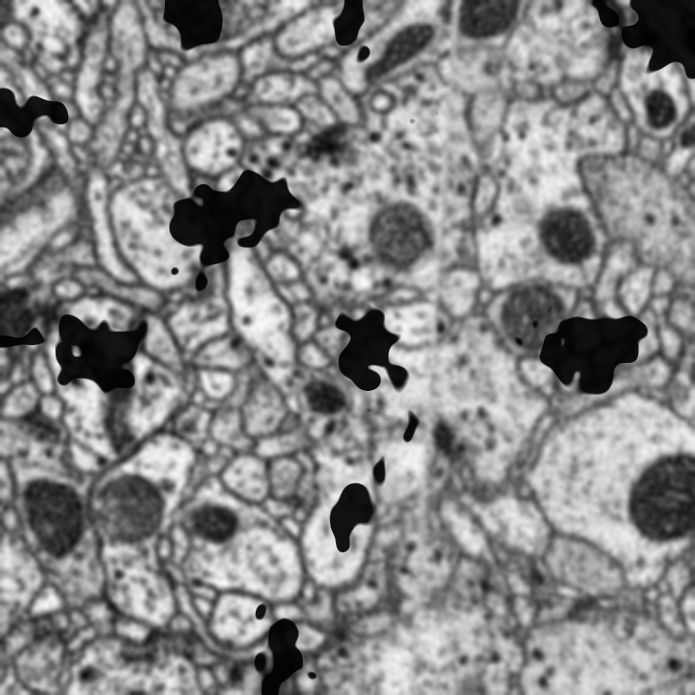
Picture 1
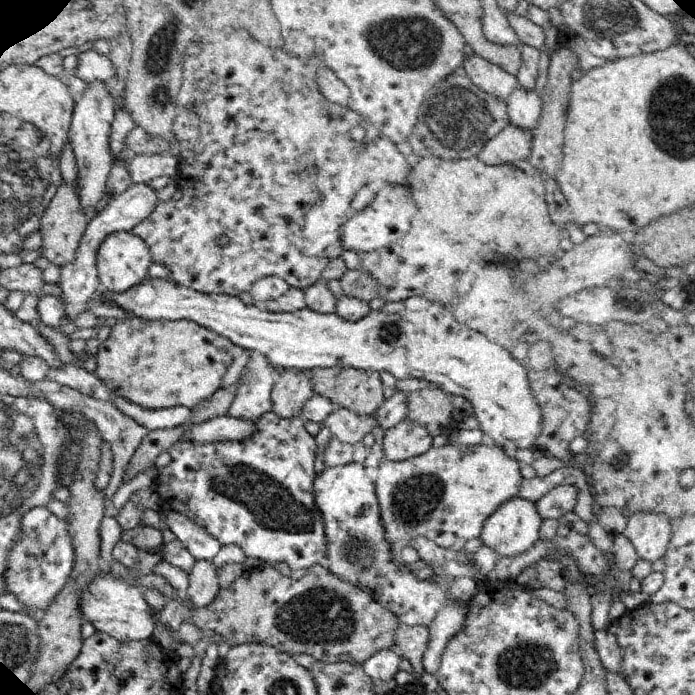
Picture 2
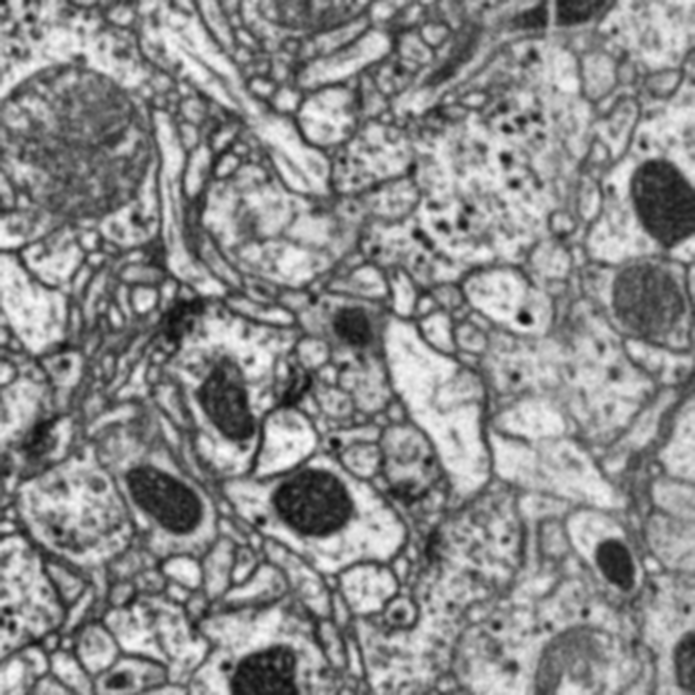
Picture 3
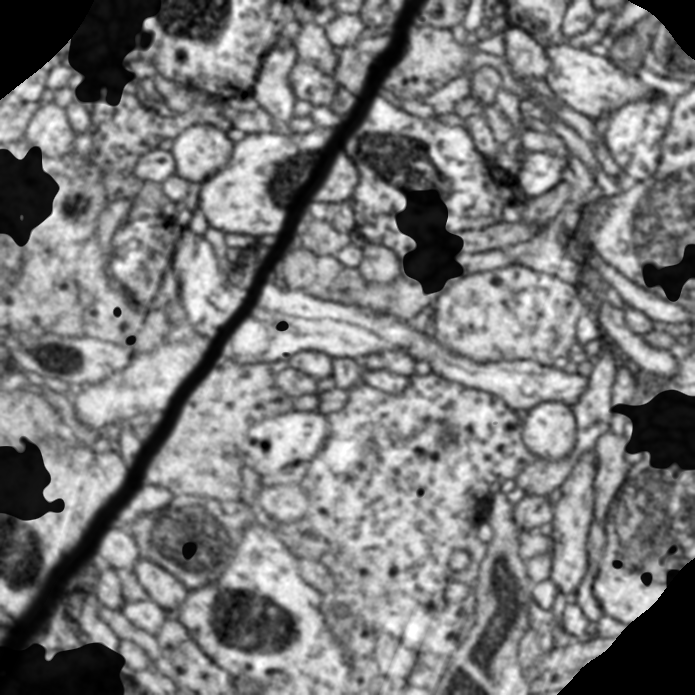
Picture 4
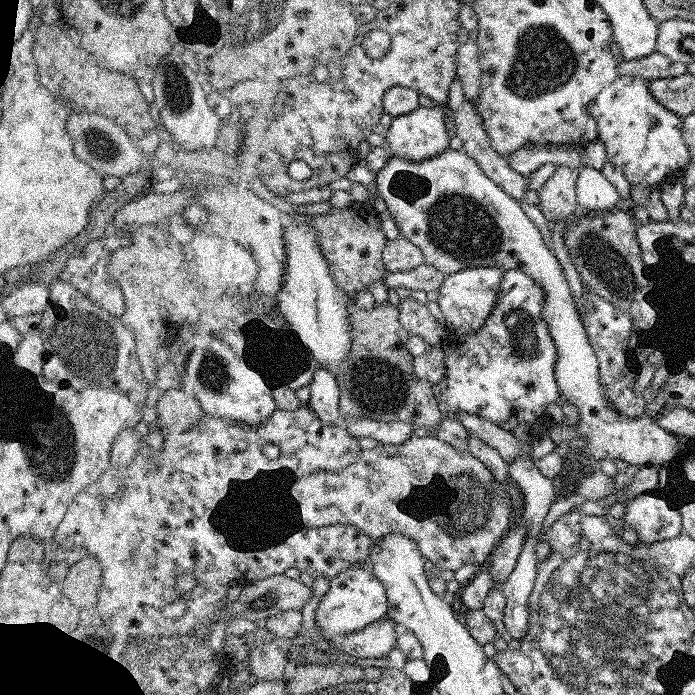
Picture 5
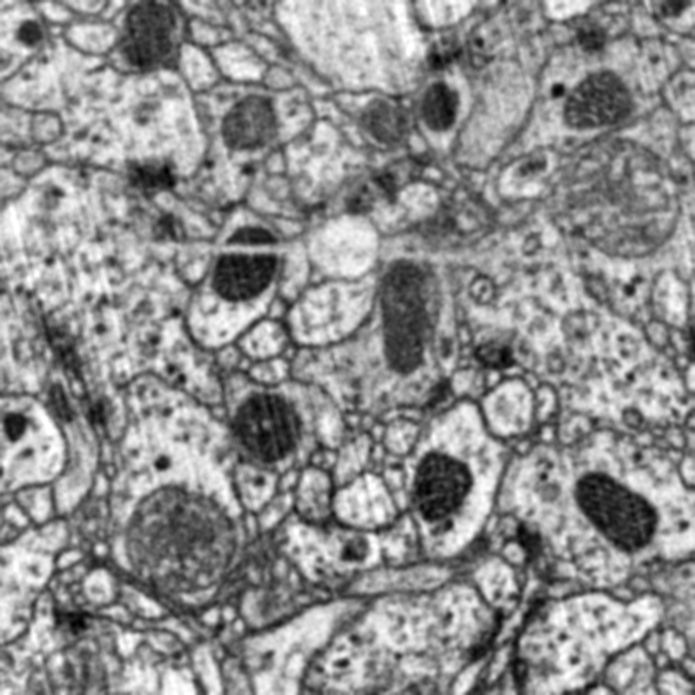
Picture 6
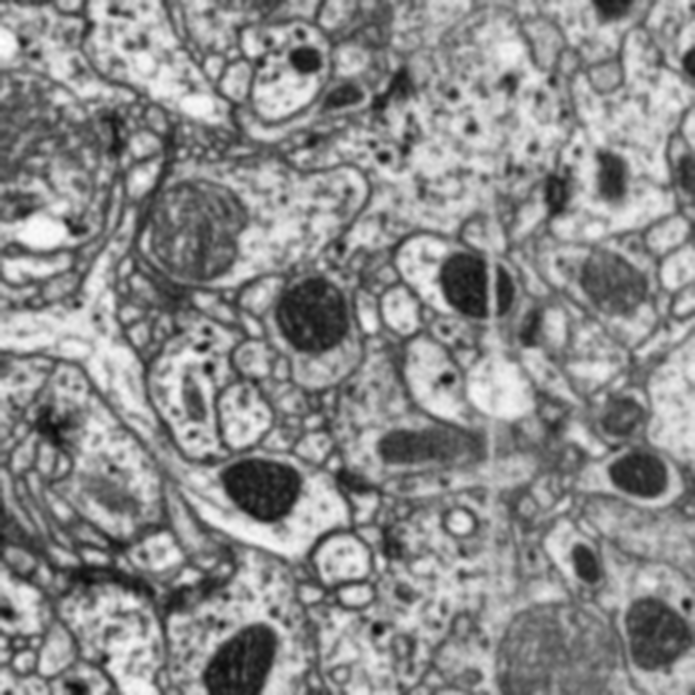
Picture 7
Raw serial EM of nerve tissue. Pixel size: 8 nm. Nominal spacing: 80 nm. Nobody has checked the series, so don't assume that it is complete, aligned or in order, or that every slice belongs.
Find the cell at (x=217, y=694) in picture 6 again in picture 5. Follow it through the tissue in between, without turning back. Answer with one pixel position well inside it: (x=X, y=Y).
(x=655, y=515)

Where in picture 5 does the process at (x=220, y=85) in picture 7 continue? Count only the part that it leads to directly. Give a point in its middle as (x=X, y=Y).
(x=379, y=639)

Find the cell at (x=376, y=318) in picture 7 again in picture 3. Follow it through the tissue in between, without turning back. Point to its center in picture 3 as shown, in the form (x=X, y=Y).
(x=403, y=297)

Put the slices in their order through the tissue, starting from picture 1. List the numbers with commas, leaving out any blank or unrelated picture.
1, 2, 4, 3, 5, 7, 6

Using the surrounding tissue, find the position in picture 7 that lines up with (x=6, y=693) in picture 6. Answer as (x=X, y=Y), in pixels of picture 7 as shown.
(x=39, y=61)

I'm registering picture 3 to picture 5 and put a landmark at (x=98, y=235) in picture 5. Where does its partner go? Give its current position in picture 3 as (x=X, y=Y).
(x=663, y=411)

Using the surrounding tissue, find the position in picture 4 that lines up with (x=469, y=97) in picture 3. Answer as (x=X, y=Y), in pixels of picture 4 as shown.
(x=468, y=554)

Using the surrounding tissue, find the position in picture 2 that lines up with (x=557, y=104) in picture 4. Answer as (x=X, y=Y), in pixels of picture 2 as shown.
(x=127, y=576)

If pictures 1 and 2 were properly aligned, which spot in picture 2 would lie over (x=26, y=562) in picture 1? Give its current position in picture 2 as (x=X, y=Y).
(x=338, y=670)

